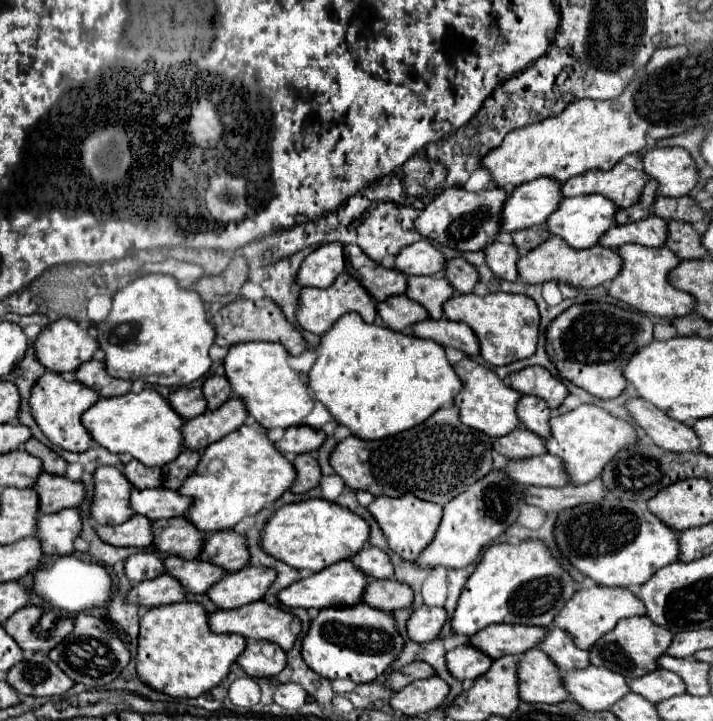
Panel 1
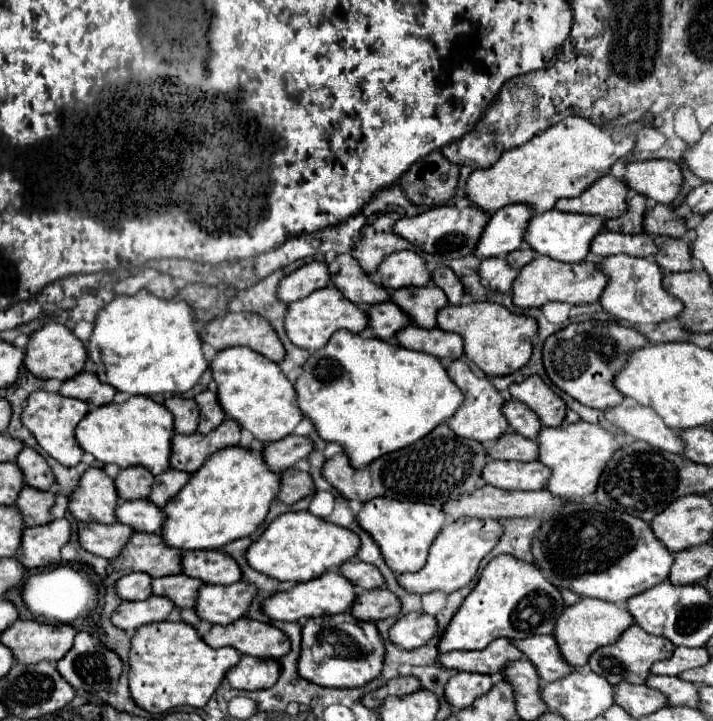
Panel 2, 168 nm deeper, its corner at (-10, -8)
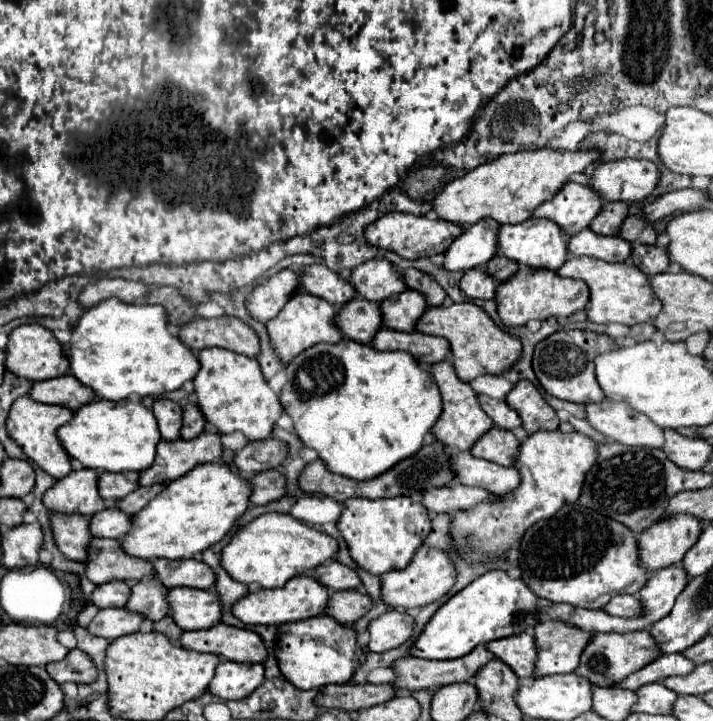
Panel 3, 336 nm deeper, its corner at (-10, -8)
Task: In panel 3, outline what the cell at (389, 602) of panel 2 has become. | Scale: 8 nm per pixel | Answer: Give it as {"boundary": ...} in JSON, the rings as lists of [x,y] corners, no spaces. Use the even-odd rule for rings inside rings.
{"boundary":[[[342,590],[332,592],[326,604],[326,616],[338,620],[344,626],[352,626],[358,618],[362,618],[370,610],[370,598],[358,590]]]}

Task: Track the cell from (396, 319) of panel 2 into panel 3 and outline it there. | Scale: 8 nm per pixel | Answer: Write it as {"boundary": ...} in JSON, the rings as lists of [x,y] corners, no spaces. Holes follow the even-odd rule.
{"boundary":[[[352,298],[338,310],[334,324],[338,326],[344,338],[368,344],[374,338],[376,330],[382,328],[380,306],[370,304],[362,298]]]}

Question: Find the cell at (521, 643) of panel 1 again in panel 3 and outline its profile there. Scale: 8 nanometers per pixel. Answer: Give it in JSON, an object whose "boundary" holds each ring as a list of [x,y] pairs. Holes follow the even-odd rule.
{"boundary":[[[484,646],[474,648],[470,656],[462,656],[458,660],[438,662],[406,656],[394,660],[392,664],[392,670],[396,672],[394,688],[414,692],[414,690],[432,690],[456,682],[472,682],[478,668],[482,668],[490,658],[492,654]]]}

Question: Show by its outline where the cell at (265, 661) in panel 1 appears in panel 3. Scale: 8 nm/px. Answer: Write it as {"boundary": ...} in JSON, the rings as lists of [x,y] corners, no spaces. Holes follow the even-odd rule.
{"boundary":[[[224,660],[216,666],[216,676],[208,684],[208,692],[222,700],[242,700],[250,696],[264,680],[262,664],[238,664]]]}

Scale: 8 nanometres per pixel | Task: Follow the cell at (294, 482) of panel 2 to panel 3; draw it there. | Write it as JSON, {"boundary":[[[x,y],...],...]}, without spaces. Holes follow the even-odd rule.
{"boundary":[[[266,470],[256,474],[252,480],[252,494],[250,494],[250,502],[258,504],[268,504],[272,500],[280,500],[286,494],[286,484],[284,484],[284,476],[278,470]]]}

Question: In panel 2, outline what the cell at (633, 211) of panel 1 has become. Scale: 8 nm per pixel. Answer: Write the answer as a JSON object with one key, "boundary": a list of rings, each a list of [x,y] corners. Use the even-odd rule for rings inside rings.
{"boundary":[[[632,194],[628,200],[628,212],[620,218],[608,220],[606,228],[612,232],[624,232],[624,234],[640,234],[644,230],[644,214],[646,214],[646,196],[642,194]]]}

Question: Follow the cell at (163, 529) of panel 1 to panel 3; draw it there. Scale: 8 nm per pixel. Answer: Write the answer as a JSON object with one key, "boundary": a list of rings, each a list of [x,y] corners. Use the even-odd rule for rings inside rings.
{"boundary":[[[92,538],[88,544],[86,576],[94,584],[106,584],[110,580],[138,582],[144,576],[152,576],[152,566],[146,560],[134,560],[120,550],[118,540]]]}

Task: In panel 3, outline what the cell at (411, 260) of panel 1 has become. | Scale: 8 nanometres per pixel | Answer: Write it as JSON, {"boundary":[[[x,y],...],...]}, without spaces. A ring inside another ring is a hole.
{"boundary":[[[374,258],[374,260],[368,260],[366,264],[360,264],[358,268],[352,270],[348,282],[358,296],[370,302],[382,302],[392,294],[406,290],[402,276],[396,274],[392,270],[392,264],[384,258],[380,260]]]}

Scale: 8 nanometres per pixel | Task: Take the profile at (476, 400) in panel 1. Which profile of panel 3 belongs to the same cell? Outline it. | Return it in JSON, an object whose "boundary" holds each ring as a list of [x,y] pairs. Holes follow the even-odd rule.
{"boundary":[[[442,360],[430,366],[430,374],[438,386],[438,390],[442,392],[442,416],[436,420],[432,434],[438,442],[446,444],[446,446],[456,446],[460,450],[470,450],[474,446],[474,442],[486,434],[494,424],[492,420],[486,416],[486,412],[480,408],[478,400],[476,400],[476,392],[470,388],[470,384],[462,382],[456,378],[456,372],[450,364],[450,360]]]}

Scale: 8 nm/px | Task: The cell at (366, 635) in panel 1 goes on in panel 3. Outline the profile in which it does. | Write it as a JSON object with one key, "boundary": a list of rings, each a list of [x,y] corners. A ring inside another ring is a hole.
{"boundary":[[[324,614],[278,626],[278,668],[290,684],[302,690],[320,690],[326,684],[350,682],[354,668],[364,662],[364,654],[366,652],[356,646],[356,632]]]}

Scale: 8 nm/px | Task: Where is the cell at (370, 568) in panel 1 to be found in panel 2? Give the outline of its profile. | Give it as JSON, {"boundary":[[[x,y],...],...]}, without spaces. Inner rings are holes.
{"boundary":[[[352,560],[340,566],[340,574],[346,576],[350,582],[354,582],[358,588],[374,590],[374,588],[386,588],[386,580],[380,574],[380,570],[374,564]]]}

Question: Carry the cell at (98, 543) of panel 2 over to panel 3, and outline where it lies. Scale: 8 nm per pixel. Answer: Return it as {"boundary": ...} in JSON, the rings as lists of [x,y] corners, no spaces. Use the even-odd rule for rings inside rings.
{"boundary":[[[50,514],[50,528],[58,550],[68,560],[86,560],[86,544],[90,544],[88,520],[80,514]]]}

